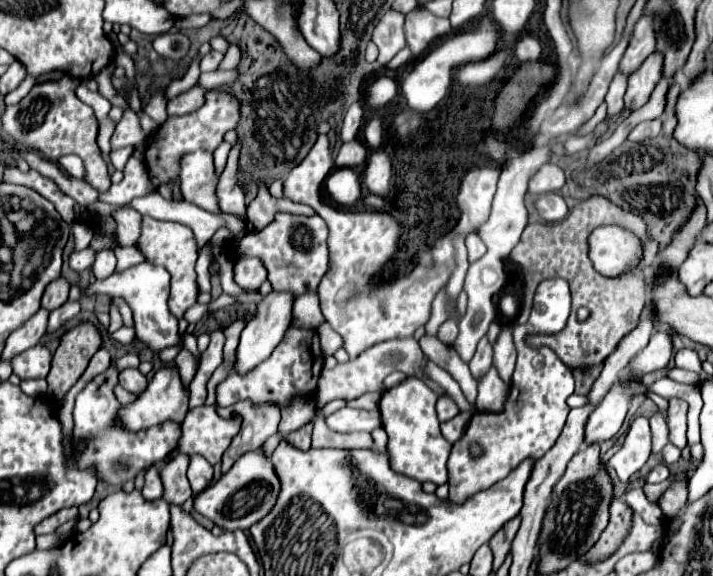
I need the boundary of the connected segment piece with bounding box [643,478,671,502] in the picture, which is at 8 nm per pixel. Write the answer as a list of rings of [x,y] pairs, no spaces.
[[[671,478],[669,480],[665,480],[665,482],[661,482],[661,484],[645,484],[645,494],[647,494],[647,498],[651,500],[651,502],[657,502],[657,498],[665,492],[665,486],[669,486],[669,482],[671,482]]]

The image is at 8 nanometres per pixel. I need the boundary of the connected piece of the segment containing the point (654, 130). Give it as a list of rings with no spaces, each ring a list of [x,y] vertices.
[[[649,120],[649,122],[643,122],[643,124],[637,124],[631,134],[629,134],[629,140],[633,142],[643,142],[645,138],[653,138],[661,132],[661,120]]]

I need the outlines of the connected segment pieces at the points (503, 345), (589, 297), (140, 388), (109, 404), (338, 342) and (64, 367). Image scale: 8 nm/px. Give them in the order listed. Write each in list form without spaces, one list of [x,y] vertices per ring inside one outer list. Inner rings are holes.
[[[503,326],[499,338],[495,340],[495,356],[493,356],[493,366],[499,370],[501,378],[511,384],[511,374],[515,370],[515,344],[513,344],[513,326]]]
[[[591,196],[579,202],[561,222],[527,224],[519,244],[513,248],[509,256],[515,264],[519,264],[519,268],[525,268],[523,296],[521,296],[521,306],[517,314],[517,324],[527,322],[531,312],[531,300],[541,280],[563,278],[569,282],[573,308],[571,308],[571,316],[567,320],[565,330],[551,336],[529,336],[527,342],[535,348],[549,346],[565,364],[573,368],[583,368],[583,370],[591,370],[593,366],[601,364],[615,350],[617,342],[637,326],[639,316],[645,308],[645,286],[641,286],[641,278],[601,278],[601,274],[597,274],[593,270],[593,264],[589,262],[587,236],[591,234],[593,228],[605,226],[605,224],[621,224],[633,230],[635,234],[641,234],[641,238],[645,238],[645,258],[653,262],[653,258],[657,256],[657,242],[649,242],[649,238],[645,236],[645,222],[641,222],[641,218],[637,218],[635,214],[621,210],[619,206],[615,206],[603,196]],[[579,306],[585,306],[591,310],[591,316],[587,322],[577,322],[575,312]]]
[[[127,368],[127,370],[123,370],[123,372],[119,374],[119,384],[121,384],[127,392],[133,392],[133,394],[139,396],[141,392],[145,392],[149,380],[147,380],[147,376],[143,376],[137,368]]]
[[[109,366],[107,372],[99,374],[85,386],[85,390],[75,398],[73,432],[77,438],[87,438],[87,446],[77,456],[79,466],[81,468],[97,466],[99,480],[111,486],[123,486],[127,480],[133,480],[139,470],[147,470],[155,462],[171,454],[177,448],[177,438],[181,436],[181,428],[177,426],[177,422],[165,422],[165,426],[153,426],[149,430],[139,430],[139,432],[123,430],[117,424],[117,410],[121,404],[113,394],[115,384],[117,384],[117,370],[115,366]]]
[[[325,322],[317,328],[319,338],[321,338],[321,350],[323,356],[333,356],[341,346],[343,346],[343,338],[339,338],[339,334],[335,330],[331,330],[331,326]]]
[[[81,322],[73,330],[65,332],[53,356],[51,372],[47,376],[51,396],[61,400],[85,372],[91,356],[99,348],[101,348],[101,336],[91,322]]]

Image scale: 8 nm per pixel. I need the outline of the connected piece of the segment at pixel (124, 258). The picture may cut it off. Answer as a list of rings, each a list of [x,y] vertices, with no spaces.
[[[116,246],[114,248],[114,252],[117,258],[117,265],[115,269],[117,272],[124,271],[125,269],[145,260],[143,254],[139,252],[139,249],[136,246]]]

